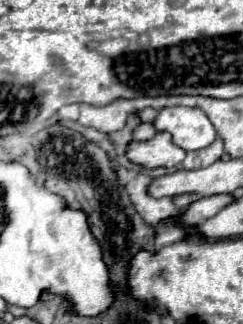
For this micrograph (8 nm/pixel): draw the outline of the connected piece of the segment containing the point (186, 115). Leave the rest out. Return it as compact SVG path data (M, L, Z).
M172 106L160 108L152 120L156 132L168 132L172 142L182 150L200 150L214 142L216 130L200 108Z

